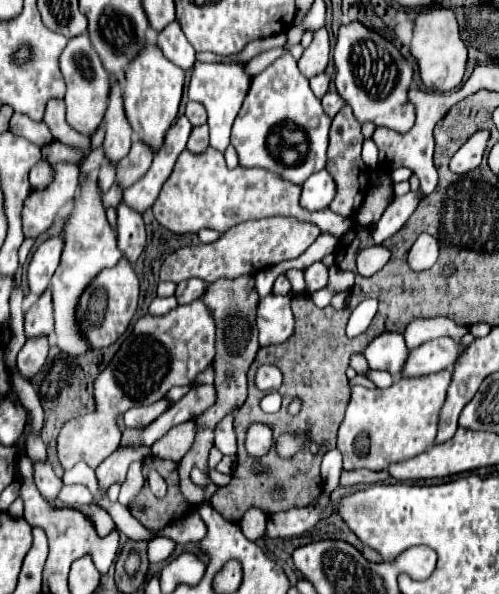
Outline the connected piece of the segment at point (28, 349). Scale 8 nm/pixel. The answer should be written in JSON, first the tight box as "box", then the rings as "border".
{"box":[18,337,48,377],"border":[[[30,337],[26,339],[22,351],[18,353],[18,369],[24,377],[34,377],[44,365],[48,355],[48,337]]]}

